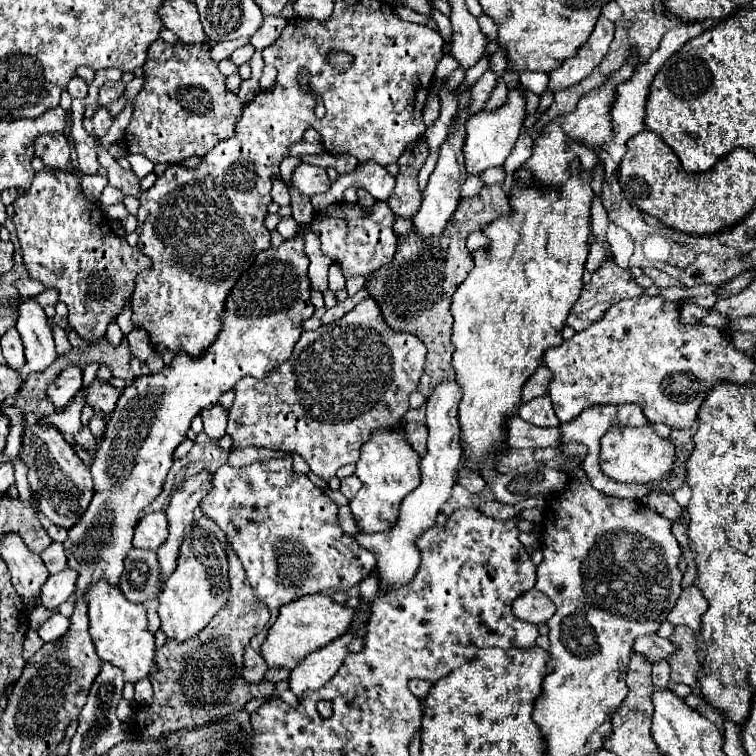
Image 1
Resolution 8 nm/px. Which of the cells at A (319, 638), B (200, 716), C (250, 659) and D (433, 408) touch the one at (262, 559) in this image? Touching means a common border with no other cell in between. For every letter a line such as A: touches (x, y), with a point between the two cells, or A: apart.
A: touches (304, 595)
B: touches (247, 577)
C: apart
D: touches (367, 549)

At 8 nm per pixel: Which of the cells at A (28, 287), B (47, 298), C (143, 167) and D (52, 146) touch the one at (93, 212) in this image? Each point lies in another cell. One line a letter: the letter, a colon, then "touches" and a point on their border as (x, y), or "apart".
A: touches (37, 281)
B: touches (56, 292)
C: apart
D: touches (54, 168)

